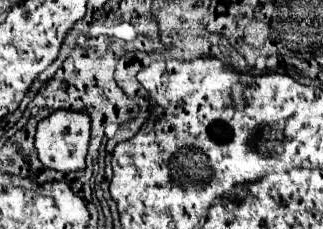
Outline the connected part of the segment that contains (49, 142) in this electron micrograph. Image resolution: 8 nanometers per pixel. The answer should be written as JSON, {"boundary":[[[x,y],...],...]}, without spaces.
{"boundary":[[[55,110],[51,116],[39,122],[35,134],[35,148],[45,168],[55,168],[59,172],[73,172],[85,168],[89,140],[91,140],[91,120],[85,112]]]}

